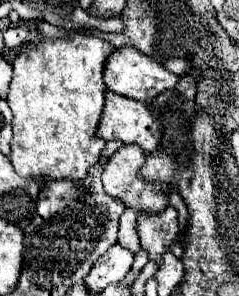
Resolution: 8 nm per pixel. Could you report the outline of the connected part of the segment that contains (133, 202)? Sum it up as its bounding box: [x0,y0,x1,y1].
[103,146,169,214]

